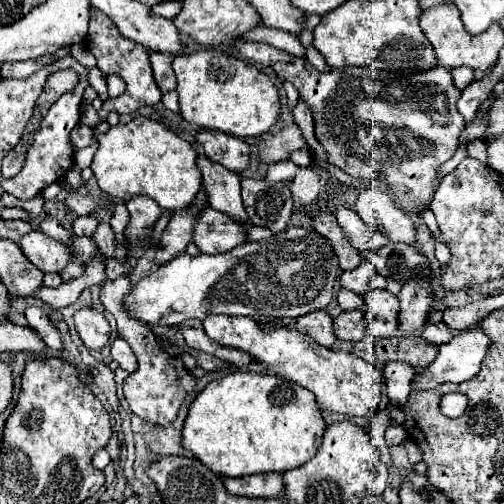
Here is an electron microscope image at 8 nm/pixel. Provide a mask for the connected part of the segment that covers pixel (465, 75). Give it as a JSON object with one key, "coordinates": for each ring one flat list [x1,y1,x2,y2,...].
{"coordinates":[[460,66,460,68,454,68,452,70,452,76,454,76,456,88,458,90,464,90,474,80,474,70,472,68,466,68,466,66]]}

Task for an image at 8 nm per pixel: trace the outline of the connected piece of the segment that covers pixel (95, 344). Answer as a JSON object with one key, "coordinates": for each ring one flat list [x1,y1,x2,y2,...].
{"coordinates":[[84,306,80,310,76,310,74,314,74,322,76,322,76,330,82,338,82,342,88,348,96,348,100,350,102,346,106,346,110,342,110,324,106,320,106,316,98,310,94,310,92,306]]}

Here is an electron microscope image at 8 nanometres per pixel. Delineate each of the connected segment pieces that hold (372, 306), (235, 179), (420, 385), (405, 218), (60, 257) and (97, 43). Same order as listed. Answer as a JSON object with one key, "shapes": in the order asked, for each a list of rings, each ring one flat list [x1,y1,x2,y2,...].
{"shapes":[[[370,290,366,296,366,320,368,334,374,338,400,336,400,300,388,290]],[[204,154,198,156,196,166,202,172,202,186,206,188,208,204,244,224,250,224,240,198,240,176,232,170,226,170,218,162,208,160]],[[480,326,462,330,462,332,460,332,458,336,454,336,450,342,440,344,440,352,438,352,436,360,434,360,422,374,416,374,416,376,414,376,412,388,414,388,414,390,430,390,430,388,436,388,436,386,442,384,442,382,462,384,462,382,474,378,474,376,480,372,482,360,484,360,486,352,490,350,490,346,492,346,492,338,488,338,488,334,484,334,484,330,482,330]],[[380,186,362,190,356,200,356,212,364,222,384,232,390,242,414,244,414,224,410,216,396,206,388,190]],[[40,230,26,234,20,240,20,248,26,258,42,272,62,272,70,260,70,250,62,242,42,234]],[[92,6,92,20,88,24,88,34,86,34,86,46,96,56,98,68,104,74,116,74,126,82,126,92,122,96,110,98,108,102,104,102,102,108,106,112,116,110,120,114,126,114,126,112,134,112,134,110,138,110,142,106,154,106,156,102,160,102,162,92,158,90,158,86,156,86,156,82,152,78,150,56,148,56,146,46,140,46,138,42,130,42,128,38,124,38,116,30,114,22,102,10,94,10,94,6]]]}

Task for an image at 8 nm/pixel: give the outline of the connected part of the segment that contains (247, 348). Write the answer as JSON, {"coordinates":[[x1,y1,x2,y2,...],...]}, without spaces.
{"coordinates":[[208,316,204,318,204,330,210,340,242,350,276,376,292,380,314,392,322,410,332,410,346,416,370,416,380,406,382,372,376,366,350,352,316,346,316,342,300,330,292,330,288,326,272,326,262,330,262,322,248,316]]}

